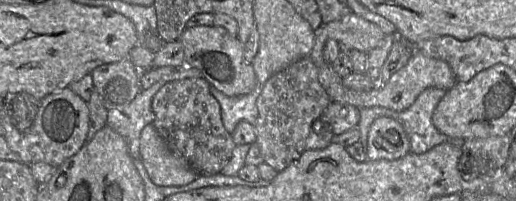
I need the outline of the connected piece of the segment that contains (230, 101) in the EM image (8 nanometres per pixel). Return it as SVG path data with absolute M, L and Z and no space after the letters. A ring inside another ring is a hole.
M257 81L250 93L241 96L227 96L210 85L211 94L220 104L221 119L228 133L232 134L240 121L248 121L255 125L259 115L257 99L262 89L263 86Z

